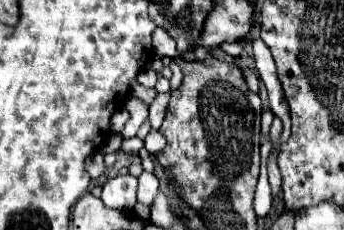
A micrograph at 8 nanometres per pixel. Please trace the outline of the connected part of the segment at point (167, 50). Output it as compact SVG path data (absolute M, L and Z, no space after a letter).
M159 26L155 32L153 32L153 50L157 56L161 58L177 58L177 56L183 56L183 52L177 48L175 40Z

